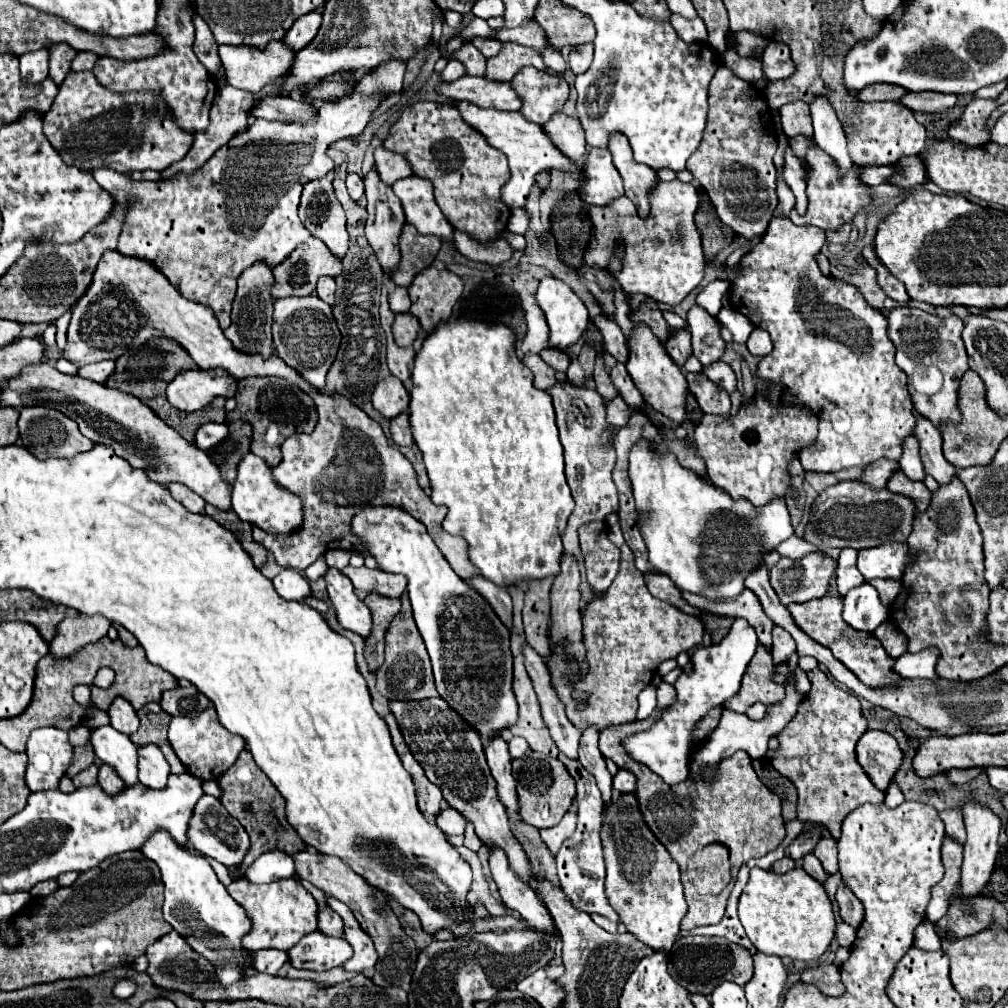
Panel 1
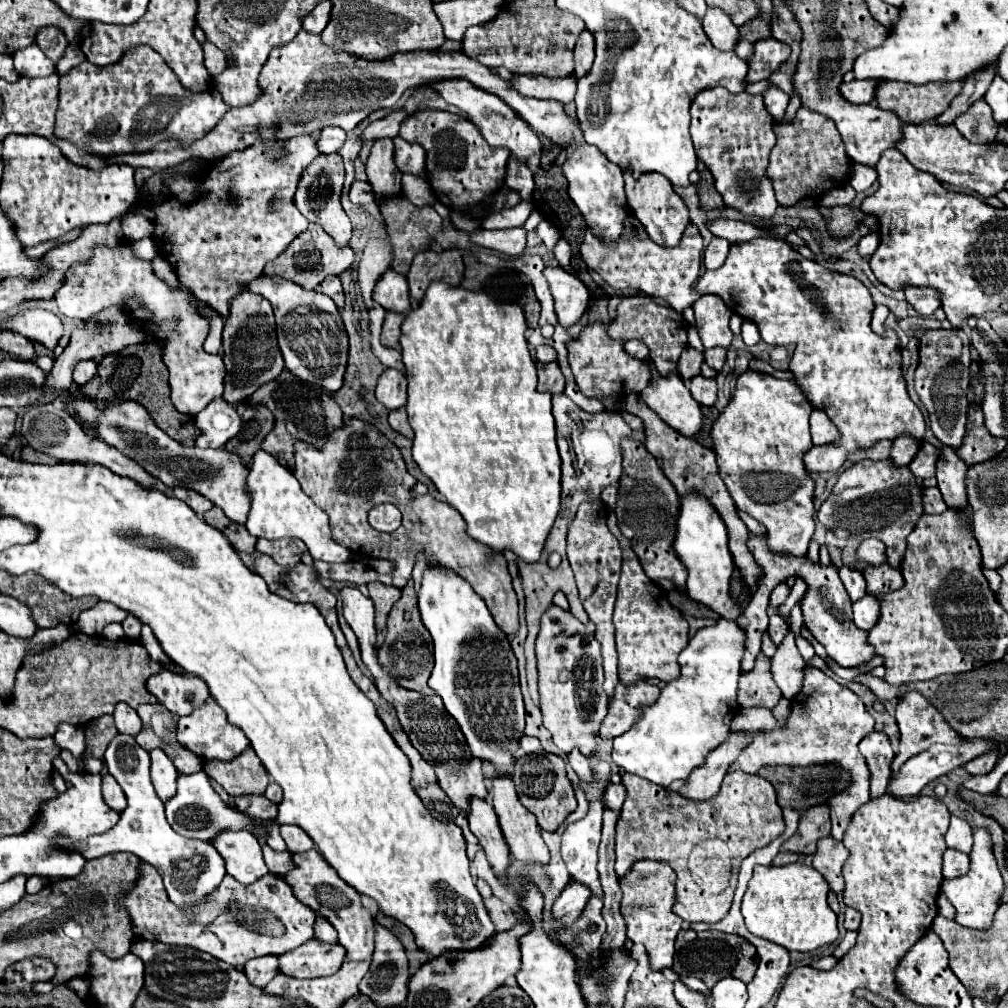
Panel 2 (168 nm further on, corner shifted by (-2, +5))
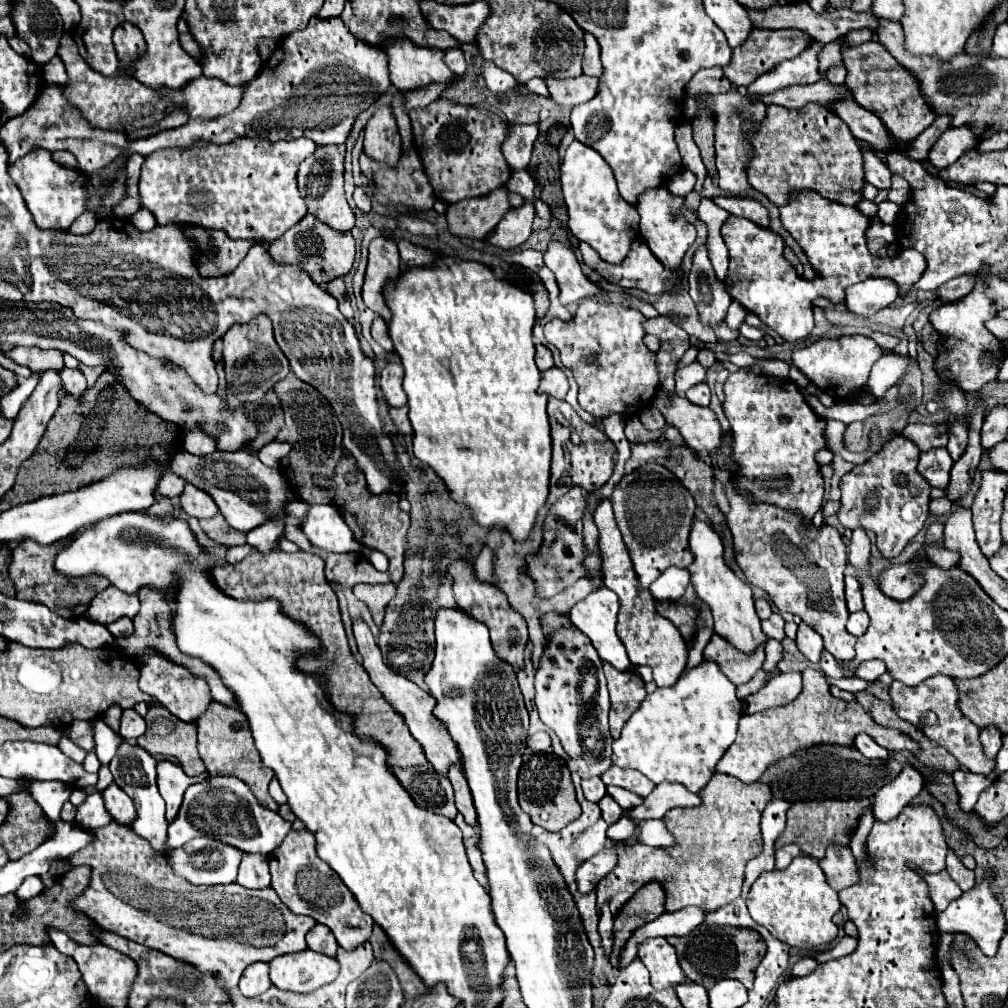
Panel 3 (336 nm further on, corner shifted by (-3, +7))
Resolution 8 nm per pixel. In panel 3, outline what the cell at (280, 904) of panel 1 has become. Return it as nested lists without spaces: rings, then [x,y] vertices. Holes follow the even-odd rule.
[[[110,823],[102,829],[96,829],[94,835],[98,837],[98,841],[94,841],[90,849],[84,849],[82,853],[68,857],[68,861],[72,865],[92,867],[92,881],[86,893],[82,893],[82,897],[78,897],[78,901],[74,903],[74,909],[86,911],[86,915],[92,917],[102,929],[118,933],[146,947],[158,949],[162,953],[168,953],[176,959],[188,961],[200,971],[212,971],[222,977],[224,989],[234,989],[238,985],[242,971],[254,961],[272,961],[278,955],[306,949],[304,935],[314,927],[316,921],[312,917],[292,913],[278,899],[272,887],[256,889],[256,891],[244,889],[238,883],[194,887],[188,881],[182,881],[182,877],[174,875],[172,869],[166,865],[166,859],[154,853],[142,837],[138,837],[136,833],[130,833],[130,829],[126,829],[124,825]],[[186,913],[198,913],[198,917],[210,917],[210,921],[214,921],[214,929],[210,929],[210,933],[198,933],[198,929],[190,929],[190,925],[182,925],[182,921],[186,921]]]

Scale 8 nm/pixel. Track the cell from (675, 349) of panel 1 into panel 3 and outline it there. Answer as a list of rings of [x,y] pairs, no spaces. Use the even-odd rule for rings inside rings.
[[[694,361],[690,365],[684,365],[682,369],[678,369],[678,377],[676,377],[676,393],[684,395],[692,385],[702,383],[706,379],[706,369]]]

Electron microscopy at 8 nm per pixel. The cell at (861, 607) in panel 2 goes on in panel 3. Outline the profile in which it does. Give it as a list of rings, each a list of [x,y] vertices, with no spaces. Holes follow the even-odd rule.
[[[858,611],[858,613],[852,613],[850,619],[848,619],[848,625],[846,629],[852,633],[852,635],[862,635],[866,629],[868,629],[868,615],[864,611]]]

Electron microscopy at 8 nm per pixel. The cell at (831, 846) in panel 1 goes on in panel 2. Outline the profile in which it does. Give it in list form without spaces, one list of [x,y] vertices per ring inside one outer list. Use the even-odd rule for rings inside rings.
[[[833,837],[821,839],[817,853],[813,855],[813,867],[827,879],[829,889],[837,895],[843,891],[843,885],[845,885],[841,867],[847,861],[847,857],[849,857],[847,847]]]

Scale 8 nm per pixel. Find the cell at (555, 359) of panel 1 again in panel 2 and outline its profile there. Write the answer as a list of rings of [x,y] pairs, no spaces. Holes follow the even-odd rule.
[[[541,345],[535,349],[535,359],[541,361],[541,363],[547,363],[547,361],[555,361],[557,359],[557,353],[553,351],[553,347],[549,345]]]

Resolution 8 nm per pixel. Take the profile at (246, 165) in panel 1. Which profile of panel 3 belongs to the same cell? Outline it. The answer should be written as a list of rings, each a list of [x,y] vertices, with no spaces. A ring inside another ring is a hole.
[[[206,229],[214,249],[202,249],[196,255],[196,265],[202,277],[232,273],[238,263],[246,257],[248,249],[260,239],[232,239],[222,229]]]

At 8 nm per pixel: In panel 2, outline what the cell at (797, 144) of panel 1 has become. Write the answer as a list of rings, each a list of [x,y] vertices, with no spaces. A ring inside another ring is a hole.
[[[801,107],[789,123],[775,121],[773,133],[777,135],[777,143],[769,155],[765,175],[769,175],[773,183],[779,205],[793,207],[801,197],[817,199],[829,189],[845,187],[849,183],[853,161],[845,155],[845,147],[835,123],[825,119],[825,115],[817,115],[815,111]]]

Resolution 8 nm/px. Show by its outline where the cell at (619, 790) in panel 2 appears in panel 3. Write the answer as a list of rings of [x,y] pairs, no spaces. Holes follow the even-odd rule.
[[[604,795],[604,797],[598,801],[598,805],[600,805],[600,809],[602,809],[602,819],[604,819],[608,825],[612,825],[614,821],[620,819],[622,807],[620,807],[616,801],[612,801],[612,797],[606,797],[606,795]]]

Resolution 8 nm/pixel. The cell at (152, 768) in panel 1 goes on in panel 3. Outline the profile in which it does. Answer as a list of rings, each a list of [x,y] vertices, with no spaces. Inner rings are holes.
[[[160,761],[158,763],[158,789],[162,799],[166,801],[166,817],[172,821],[172,817],[178,813],[178,807],[182,803],[182,795],[188,785],[201,782],[209,777],[205,771],[202,775],[190,777],[172,761]]]

